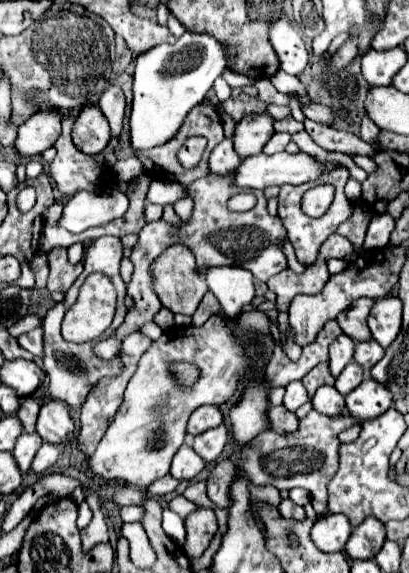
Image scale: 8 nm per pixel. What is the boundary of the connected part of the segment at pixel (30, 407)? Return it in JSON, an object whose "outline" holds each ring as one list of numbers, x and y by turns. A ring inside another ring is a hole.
{"outline":[[29,396,29,398,21,398,19,410,17,410,17,418,23,424,23,430,27,434,35,432,35,422,37,422,37,414,39,414,39,404]]}

